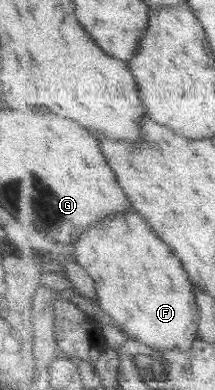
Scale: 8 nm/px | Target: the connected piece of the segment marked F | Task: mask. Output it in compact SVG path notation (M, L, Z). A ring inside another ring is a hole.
M121 212L103 224L93 224L75 242L75 260L95 279L98 302L131 338L161 352L165 350L186 351L199 338L199 306L193 294L193 281L177 257L162 238L159 238L145 217L137 212Z

